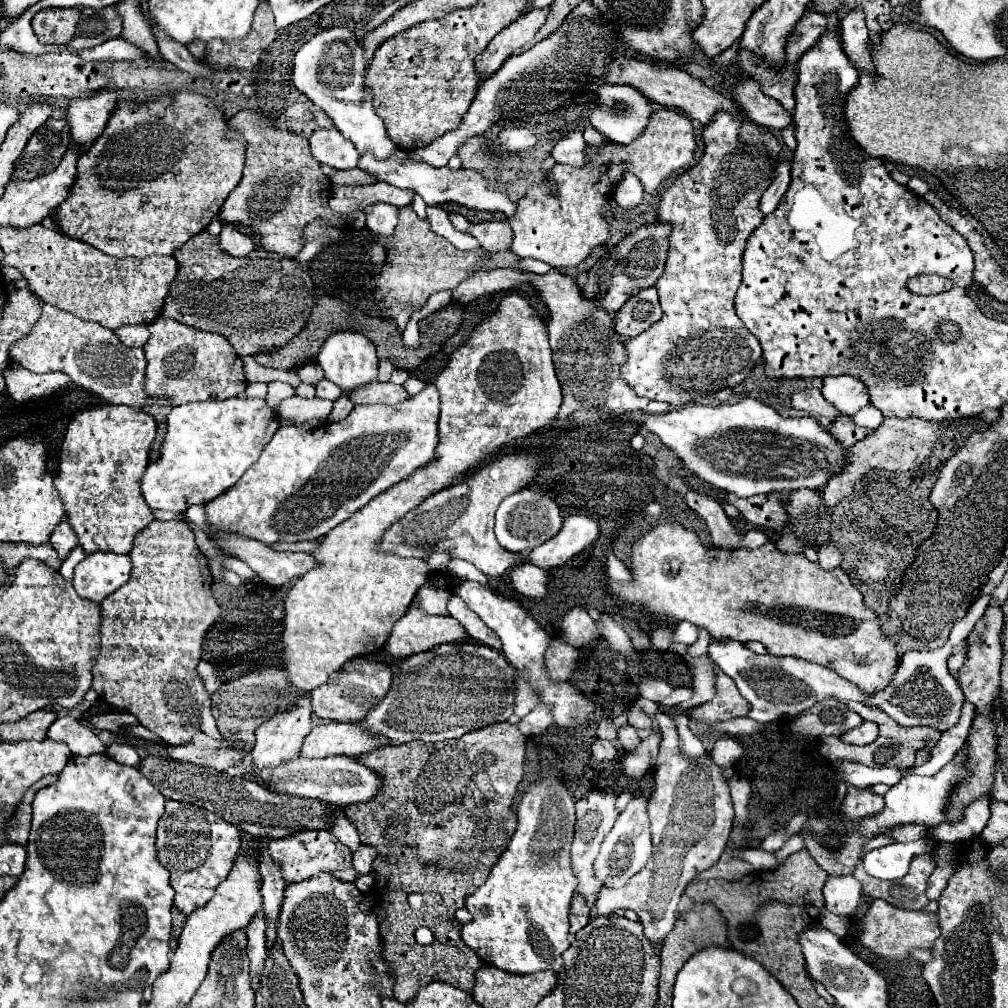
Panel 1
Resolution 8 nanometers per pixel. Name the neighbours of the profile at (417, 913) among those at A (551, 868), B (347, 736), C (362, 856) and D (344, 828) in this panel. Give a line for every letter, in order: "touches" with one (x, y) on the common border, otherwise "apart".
A: touches (499, 857)
B: touches (372, 750)
C: touches (376, 854)
D: touches (352, 825)

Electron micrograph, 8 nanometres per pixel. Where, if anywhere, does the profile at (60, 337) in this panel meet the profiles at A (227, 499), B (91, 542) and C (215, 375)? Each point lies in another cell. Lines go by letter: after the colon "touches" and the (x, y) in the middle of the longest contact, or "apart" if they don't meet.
A: apart
B: touches (124, 405)
C: touches (144, 372)

